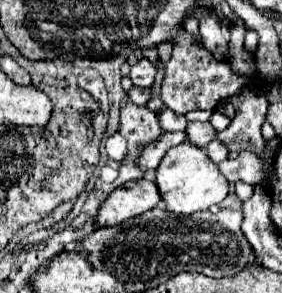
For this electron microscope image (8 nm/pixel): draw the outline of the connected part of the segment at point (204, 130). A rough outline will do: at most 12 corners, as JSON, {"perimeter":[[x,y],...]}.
{"perimeter":[[188,123],[188,141],[206,149],[216,131],[210,123]]}

